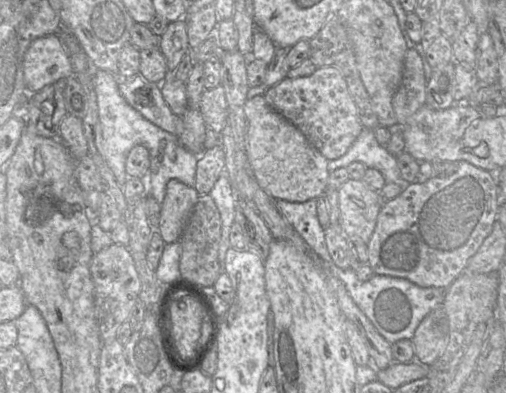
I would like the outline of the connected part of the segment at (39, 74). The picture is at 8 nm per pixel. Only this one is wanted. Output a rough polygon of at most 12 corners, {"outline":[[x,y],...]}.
{"outline":[[58,33],[31,42],[23,59],[28,94],[72,75]]}

